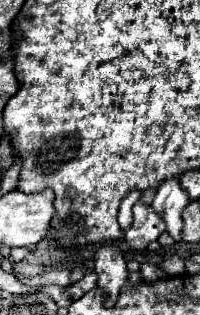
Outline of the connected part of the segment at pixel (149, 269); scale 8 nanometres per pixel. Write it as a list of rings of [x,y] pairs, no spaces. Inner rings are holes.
[[[148,262],[142,264],[140,274],[142,274],[144,280],[150,280],[150,282],[156,282],[156,280],[164,280],[164,278],[168,278],[168,274],[166,274],[162,268],[158,268],[158,266],[154,266],[154,264],[148,264]]]

